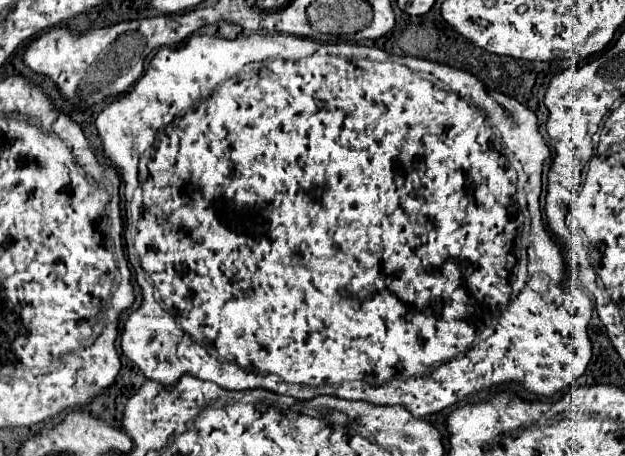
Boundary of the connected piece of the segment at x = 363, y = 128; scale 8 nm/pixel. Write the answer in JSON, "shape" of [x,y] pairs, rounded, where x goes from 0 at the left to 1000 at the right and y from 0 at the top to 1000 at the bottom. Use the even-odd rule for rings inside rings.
{"shape":[[[307,75],[307,79],[304,79],[304,83],[301,83],[301,88],[298,88],[298,92],[294,92],[294,96],[291,96],[291,101],[288,101],[288,105],[269,105],[269,101],[266,101],[266,105],[256,105],[256,110],[253,110],[253,114],[250,114],[250,123],[246,123],[246,127],[243,127],[243,132],[240,132],[240,145],[237,145],[237,154],[234,154],[234,158],[230,158],[230,167],[227,167],[227,171],[224,171],[224,175],[221,175],[221,180],[218,180],[218,184],[214,184],[214,189],[211,189],[211,197],[205,197],[205,202],[202,202],[202,206],[195,206],[195,211],[189,211],[189,215],[186,215],[186,219],[182,219],[182,224],[176,224],[176,228],[173,228],[173,232],[170,232],[170,237],[166,237],[166,241],[163,241],[163,246],[160,246],[160,250],[157,250],[157,259],[154,259],[154,281],[157,281],[157,294],[160,294],[160,307],[163,307],[163,342],[166,342],[166,355],[170,355],[170,360],[176,360],[176,364],[182,364],[182,368],[189,368],[189,373],[192,373],[192,386],[195,386],[195,399],[198,399],[198,421],[200,421],[200,436],[202,436],[202,469],[203,469],[203,450],[205,450],[205,447],[208,447],[208,443],[211,443],[211,436],[213,436],[213,428],[214,428],[214,421],[216,421],[216,417],[218,417],[218,414],[219,414],[219,412],[221,412],[221,410],[224,410],[224,412],[227,412],[227,456],[224,456],[224,478],[221,478],[221,487],[218,487],[218,518],[214,518],[214,544],[218,544],[218,553],[221,553],[221,561],[224,561],[224,579],[227,579],[227,588],[230,588],[230,592],[227,592],[227,588],[224,588],[224,583],[218,583],[218,588],[214,588],[214,610],[218,610],[218,623],[221,623],[221,627],[224,627],[224,640],[227,640],[227,667],[224,667],[224,675],[218,675],[218,680],[211,680],[211,684],[208,684],[208,693],[205,693],[205,697],[202,697],[202,706],[198,706],[198,719],[195,719],[195,737],[192,737],[192,759],[195,759],[195,772],[198,772],[198,781],[205,781],[205,785],[208,785],[208,789],[211,789],[211,794],[214,794],[214,798],[218,798],[218,803],[221,803],[221,811],[224,811],[224,816],[227,816],[227,820],[230,820],[230,829],[237,829],[237,833],[246,833],[246,838],[256,838],[256,842],[259,842],[259,846],[262,846],[262,851],[269,851],[269,855],[272,855],[272,851],[275,851],[275,846],[282,846],[282,842],[285,842],[285,833],[288,833],[288,829],[291,829],[291,825],[294,825],[294,820],[304,820],[304,825],[314,825],[314,829],[320,829],[320,833],[333,833],[333,838],[346,838],[346,842],[349,842],[349,846],[355,846],[355,851],[358,851],[358,855],[406,855],[406,851],[419,851],[419,855],[435,855],[435,860],[438,860],[438,864],[451,864],[451,868],[467,868],[467,873],[474,873],[474,877],[496,877],[496,873],[506,873],[506,868],[515,868],[515,864],[525,864],[525,868],[538,868],[538,873],[550,873],[550,877],[582,877],[582,882],[592,882],[592,886],[598,886],[598,890],[634,890],[634,886],[640,886],[640,890],[646,890],[646,895],[653,895],[653,899],[656,899],[656,908],[659,908],[659,912],[666,912],[666,917],[678,917],[678,912],[685,912],[685,908],[694,908],[694,904],[704,904],[704,899],[710,899],[710,895],[717,895],[717,890],[723,890],[723,886],[730,886],[730,882],[736,882],[736,877],[742,877],[742,873],[749,873],[749,868],[755,868],[755,864],[765,864],[765,860],[771,860],[771,855],[778,855],[778,851],[784,851],[784,846],[794,846],[794,842],[803,842],[803,838],[819,838],[819,833],[822,833],[822,838],[835,838],[835,842],[838,842],[838,846],[842,846],[842,851],[845,851],[845,855],[848,855],[848,860],[854,860],[854,864],[861,864],[861,868],[883,868],[883,864],[890,864],[890,860],[896,860],[896,855],[899,855],[899,851],[906,851],[906,849],[910,849],[910,846],[912,846],[912,844],[914,844],[914,842],[915,842],[915,840],[917,840],[917,838],[918,838],[918,836],[922,836],[922,829],[928,829],[928,825],[931,825],[931,820],[934,820],[934,811],[938,811],[938,803],[941,803],[941,794],[944,794],[944,785],[947,785],[947,754],[944,754],[944,741],[941,741],[941,728],[938,728],[938,719],[941,719],[941,706],[944,706],[944,693],[947,693],[947,662],[944,662],[944,658],[941,658],[941,649],[938,649],[938,645],[934,645],[934,640],[931,640],[931,636],[928,636],[928,632],[909,632],[909,636],[906,636],[906,632],[899,632],[899,623],[902,623],[902,610],[906,610],[906,583],[902,583],[902,566],[899,566],[899,553],[896,553],[896,544],[893,544],[893,535],[890,535],[890,531],[886,531],[886,526],[883,526],[883,522],[880,522],[880,518],[877,518],[877,509],[874,509],[874,504],[870,504],[870,491],[867,491],[867,469],[866,469],[866,463],[864,463],[864,439],[861,439],[861,434],[864,434],[864,421],[867,421],[867,364],[870,364],[870,351],[874,351],[874,346],[877,346],[877,342],[880,342],[880,329],[877,329],[877,320],[874,320],[874,316],[870,316],[870,307],[867,307],[867,298],[864,298],[864,294],[861,294],[861,276],[858,276],[858,250],[854,250],[854,246],[851,246],[851,241],[845,241],[845,237],[842,237],[842,232],[835,232],[835,228],[832,228],[832,224],[829,224],[829,219],[822,219],[822,215],[813,215],[813,211],[806,211],[806,206],[800,206],[800,202],[784,202],[784,197],[781,197],[781,193],[778,193],[778,189],[774,189],[774,184],[771,184],[771,180],[768,180],[768,175],[765,175],[765,171],[762,171],[762,169],[760,169],[760,167],[755,167],[755,162],[749,162],[749,158],[739,158],[739,154],[734,154],[734,151],[731,151],[731,149],[726,149],[726,147],[722,147],[722,145],[717,145],[717,143],[714,143],[714,140],[706,140],[706,138],[701,138],[701,136],[693,136],[693,134],[688,134],[688,132],[682,132],[682,129],[674,129],[674,127],[656,127],[656,123],[638,123],[638,121],[634,121],[634,123],[627,123],[627,118],[624,118],[624,123],[621,123],[621,118],[624,118],[624,116],[619,116],[619,114],[616,114],[616,112],[614,112],[614,110],[611,110],[611,107],[606,107],[606,105],[602,105],[602,103],[597,103],[597,101],[594,101],[594,103],[592,103],[592,101],[587,101],[587,99],[582,99],[582,96],[581,96],[581,99],[576,99],[576,96],[502,96],[502,92],[496,92],[496,88],[490,88],[490,83],[470,83],[470,79],[458,79],[458,75],[397,75],[397,79],[390,79],[390,83],[374,83],[374,88],[365,88],[365,83],[349,83],[349,79],[323,79],[323,75]],[[790,281],[797,281],[797,289],[800,289],[800,298],[803,298],[803,307],[806,307],[806,316],[810,316],[810,320],[813,320],[813,325],[816,325],[816,329],[819,329],[819,333],[822,333],[822,338],[826,338],[826,346],[829,346],[829,351],[832,351],[832,355],[835,355],[835,368],[838,368],[838,382],[842,382],[842,386],[845,386],[845,399],[842,399],[842,434],[845,434],[845,461],[848,461],[848,474],[851,474],[851,518],[848,518],[848,526],[851,526],[851,539],[848,539],[848,544],[845,544],[845,610],[843,610],[843,618],[842,618],[842,623],[840,623],[840,627],[838,627],[838,636],[835,636],[835,640],[832,640],[832,645],[829,645],[829,649],[826,649],[826,658],[819,658],[819,662],[816,662],[816,667],[813,667],[813,658],[816,658],[816,645],[819,645],[819,627],[816,627],[816,623],[819,623],[819,610],[822,610],[822,614],[826,614],[826,601],[829,601],[829,557],[826,557],[826,535],[829,535],[829,518],[832,518],[832,509],[835,509],[835,487],[838,487],[838,474],[835,474],[835,469],[832,469],[832,456],[829,456],[829,443],[826,443],[826,421],[829,421],[829,404],[826,404],[826,382],[829,382],[829,377],[826,377],[826,373],[822,373],[822,368],[819,368],[819,360],[816,360],[816,351],[813,351],[813,342],[810,342],[810,329],[806,329],[806,316],[803,316],[803,320],[800,320],[800,303],[797,303],[797,294],[794,294],[794,285],[790,285]],[[229,338],[237,338],[237,342],[238,342],[238,351],[237,351],[237,360],[235,360],[235,368],[237,368],[237,386],[235,386],[235,390],[234,390],[234,397],[230,397],[230,399],[227,399],[227,401],[226,401],[226,399],[224,399],[224,386],[222,386],[222,355],[224,355],[224,346],[226,346],[226,342],[227,342],[227,340],[229,340]],[[246,632],[250,632],[250,636],[253,636],[253,645],[256,645],[256,662],[259,662],[259,671],[262,671],[262,675],[259,675],[259,671],[256,671],[256,667],[253,667],[253,662],[250,662],[250,658],[246,658]]]}

